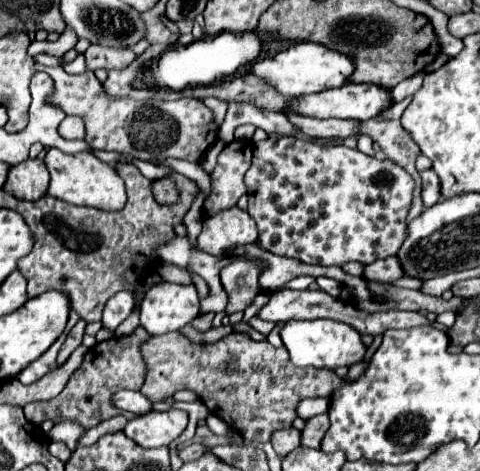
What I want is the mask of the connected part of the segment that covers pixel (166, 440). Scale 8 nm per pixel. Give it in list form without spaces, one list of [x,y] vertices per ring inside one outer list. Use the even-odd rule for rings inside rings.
[[[178,409],[150,411],[128,421],[124,433],[140,447],[164,447],[182,435],[188,425],[188,413]]]

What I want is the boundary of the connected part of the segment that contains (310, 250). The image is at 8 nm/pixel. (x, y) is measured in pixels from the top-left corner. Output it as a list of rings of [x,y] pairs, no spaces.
[[[280,137],[280,139],[266,139],[254,145],[254,159],[252,159],[252,167],[246,173],[246,187],[248,187],[248,213],[252,215],[252,219],[258,225],[258,241],[264,249],[276,253],[276,255],[284,255],[284,257],[296,257],[302,263],[310,263],[310,265],[344,265],[348,261],[360,261],[360,263],[374,263],[376,259],[386,259],[388,255],[396,255],[402,247],[402,243],[408,237],[408,209],[412,203],[412,191],[416,187],[414,179],[394,161],[390,159],[376,159],[370,155],[364,155],[358,149],[350,149],[350,147],[324,147],[324,145],[316,145],[312,141],[304,141],[304,139],[296,139],[296,137]]]

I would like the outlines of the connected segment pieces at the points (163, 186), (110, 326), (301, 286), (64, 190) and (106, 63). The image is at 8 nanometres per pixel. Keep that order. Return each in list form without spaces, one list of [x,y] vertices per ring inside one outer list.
[[[156,181],[154,195],[156,195],[158,203],[174,203],[178,199],[178,191],[172,181]]]
[[[118,293],[106,303],[104,317],[102,317],[102,327],[110,333],[116,331],[116,327],[130,315],[132,311],[132,297],[128,293]]]
[[[300,276],[286,283],[286,285],[279,287],[278,289],[276,289],[276,291],[281,291],[282,289],[304,290],[307,289],[309,285],[314,281],[315,281],[314,277]]]
[[[48,149],[44,163],[50,173],[48,195],[68,201],[72,205],[88,205],[88,207],[102,207],[104,211],[116,211],[126,203],[124,181],[116,177],[116,169],[104,161],[100,161],[92,153],[76,153],[66,155],[58,149]]]
[[[90,45],[84,53],[88,69],[96,71],[100,67],[104,69],[120,69],[126,67],[126,63],[130,63],[132,59],[136,59],[136,53],[132,53],[130,49],[122,49],[122,47],[102,47],[102,45]]]

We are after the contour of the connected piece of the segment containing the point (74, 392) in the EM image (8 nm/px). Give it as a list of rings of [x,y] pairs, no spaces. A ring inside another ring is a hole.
[[[138,327],[128,337],[114,337],[110,341],[96,343],[92,349],[88,349],[80,369],[76,369],[72,373],[68,385],[64,387],[64,391],[58,397],[24,405],[24,415],[28,415],[28,421],[32,421],[36,425],[40,425],[46,419],[50,419],[54,423],[76,421],[84,429],[90,429],[90,427],[96,427],[98,423],[118,415],[120,409],[114,407],[112,395],[122,389],[140,391],[140,387],[144,385],[146,367],[144,367],[144,361],[140,355],[140,339],[146,339],[146,337],[150,337],[150,335],[142,327]]]

